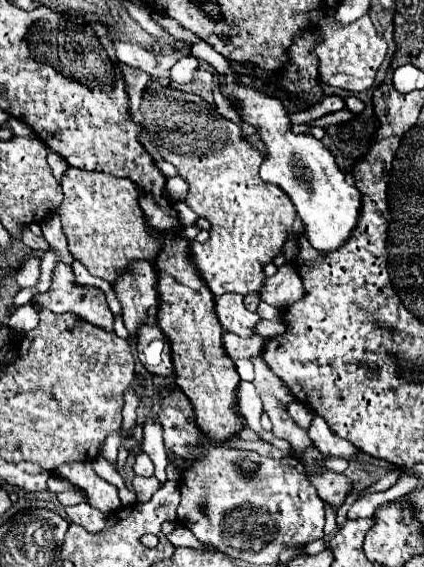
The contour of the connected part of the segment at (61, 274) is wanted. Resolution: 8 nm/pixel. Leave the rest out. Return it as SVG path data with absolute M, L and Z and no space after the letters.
M58 265L54 269L52 287L44 295L36 295L34 301L54 313L76 313L78 317L102 327L104 331L114 331L114 315L106 305L106 297L100 289L80 285L74 279L72 267Z

